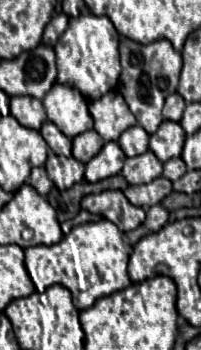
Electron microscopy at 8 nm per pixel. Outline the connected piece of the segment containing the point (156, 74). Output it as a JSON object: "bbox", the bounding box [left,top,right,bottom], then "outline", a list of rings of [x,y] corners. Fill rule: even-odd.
{"bbox":[118,37,182,133],"outline":[[[122,37],[120,39],[120,63],[122,63],[122,73],[118,79],[118,91],[124,95],[138,125],[148,133],[154,133],[158,125],[162,123],[164,99],[170,93],[174,93],[178,87],[182,55],[172,47],[168,39],[158,39],[154,43],[142,45],[128,37]]]}

